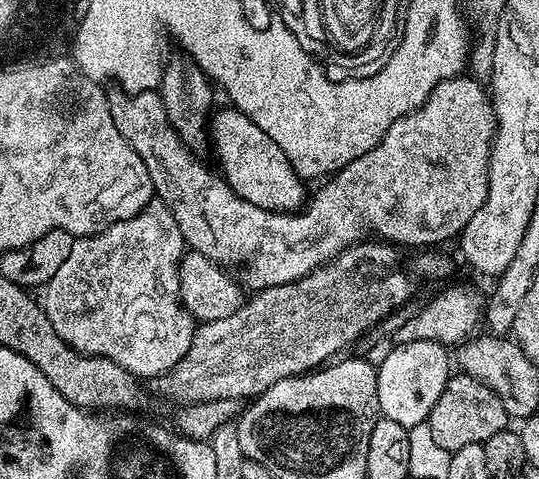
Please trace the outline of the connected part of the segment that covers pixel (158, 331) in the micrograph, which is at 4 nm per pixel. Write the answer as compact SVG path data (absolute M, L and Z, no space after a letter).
M155 198L150 201L148 206L144 206L144 210L140 210L140 214L136 214L124 222L116 222L105 228L103 232L97 232L94 236L75 239L68 258L60 265L60 270L56 270L56 275L44 286L46 297L41 297L40 304L45 309L49 322L52 322L53 329L60 334L60 338L69 348L74 348L75 351L85 356L103 356L111 359L112 362L118 363L124 370L130 371L137 378L144 378L144 376L161 378L167 372L171 372L188 354L196 331L196 321L190 315L190 311L182 305L182 295L180 294L180 262L187 251L186 240L180 234L180 226L176 226L176 218L172 218L164 201Z

